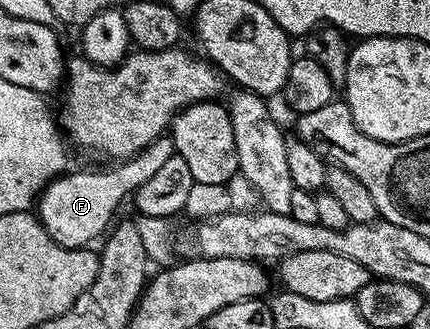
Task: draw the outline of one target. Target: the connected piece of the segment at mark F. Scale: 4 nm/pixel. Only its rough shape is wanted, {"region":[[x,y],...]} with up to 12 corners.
{"region":[[164,134],[103,172],[41,191],[37,215],[63,247],[100,239],[119,204],[176,153]]}

